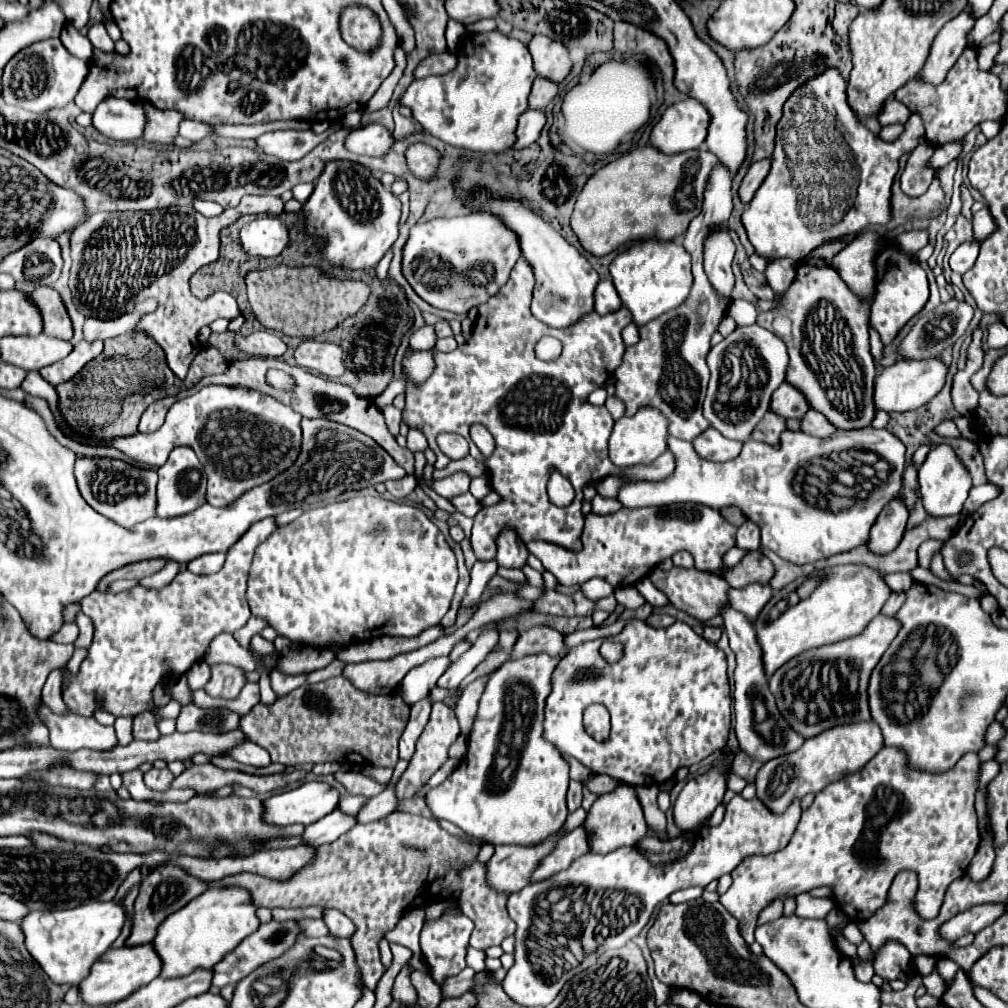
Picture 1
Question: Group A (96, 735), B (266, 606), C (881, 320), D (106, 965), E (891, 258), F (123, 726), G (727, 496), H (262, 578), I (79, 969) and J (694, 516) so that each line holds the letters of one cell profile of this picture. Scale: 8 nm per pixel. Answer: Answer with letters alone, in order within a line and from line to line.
A
B H
C E
D
F
G
I
J

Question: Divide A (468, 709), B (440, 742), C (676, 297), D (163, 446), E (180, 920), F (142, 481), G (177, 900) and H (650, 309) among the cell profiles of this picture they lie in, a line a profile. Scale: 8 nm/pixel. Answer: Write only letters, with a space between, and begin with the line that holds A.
A
B
C H
D
E
F
G

